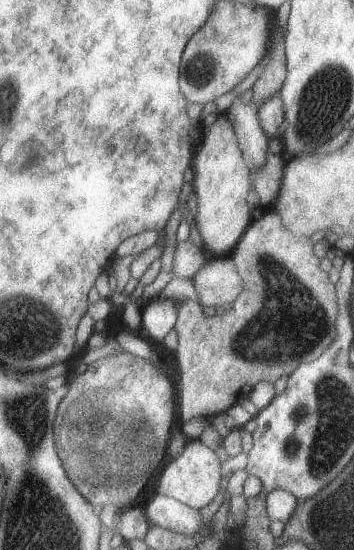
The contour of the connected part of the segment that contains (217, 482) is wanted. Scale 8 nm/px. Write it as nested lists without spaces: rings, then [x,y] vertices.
[[[192,438],[186,452],[180,458],[172,459],[161,476],[158,494],[180,499],[184,504],[201,509],[216,500],[220,491],[225,490],[227,483],[223,472],[223,462],[215,450],[201,438]]]

